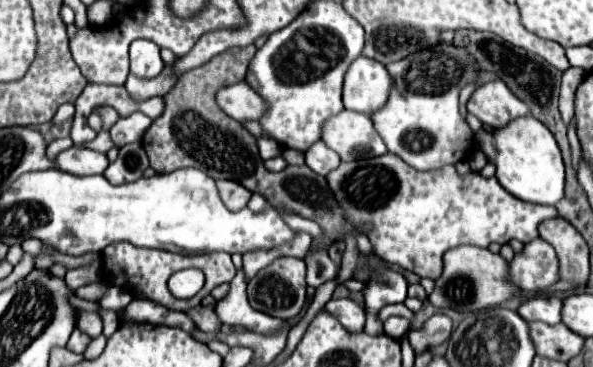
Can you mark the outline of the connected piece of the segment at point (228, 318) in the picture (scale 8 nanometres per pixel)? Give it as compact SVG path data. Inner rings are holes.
M239 270L235 278L231 280L231 288L227 296L215 304L215 314L219 316L223 324L241 324L249 328L251 332L261 332L261 334L275 332L283 324L283 320L267 316L263 312L255 312L251 308L247 294L245 294L243 270Z

